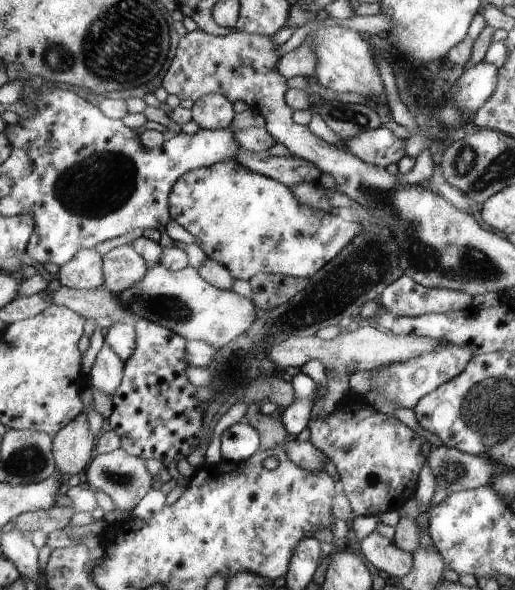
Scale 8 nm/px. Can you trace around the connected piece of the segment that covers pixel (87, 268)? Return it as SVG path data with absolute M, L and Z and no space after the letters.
M95 247L79 249L69 262L59 267L58 280L62 286L91 290L104 284L101 255Z

